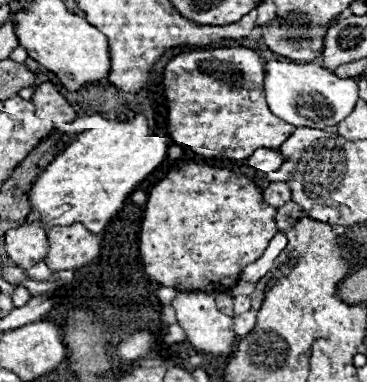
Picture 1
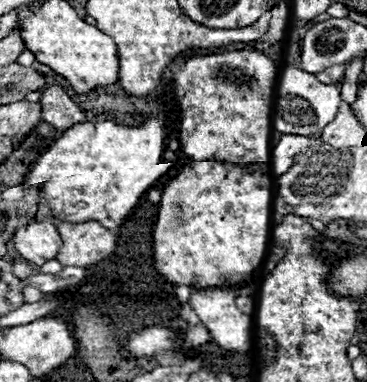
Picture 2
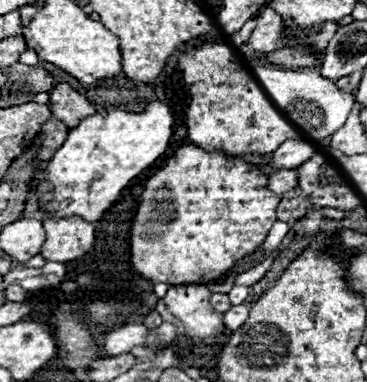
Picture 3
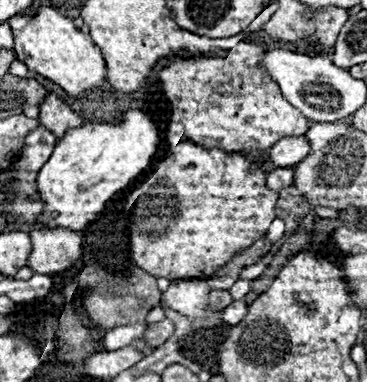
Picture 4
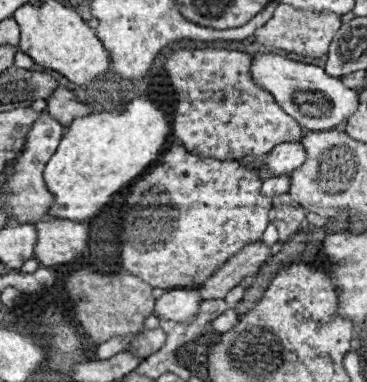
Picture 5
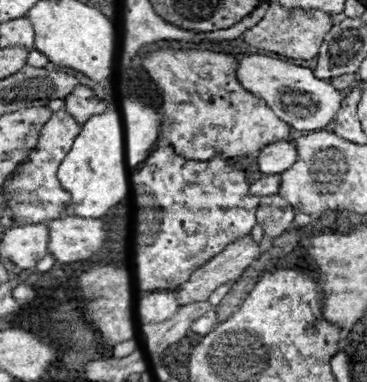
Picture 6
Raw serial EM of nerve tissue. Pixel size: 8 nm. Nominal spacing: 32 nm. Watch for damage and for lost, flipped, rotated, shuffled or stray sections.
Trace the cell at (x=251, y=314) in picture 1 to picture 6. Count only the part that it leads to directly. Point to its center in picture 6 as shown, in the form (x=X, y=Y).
(x=205, y=323)

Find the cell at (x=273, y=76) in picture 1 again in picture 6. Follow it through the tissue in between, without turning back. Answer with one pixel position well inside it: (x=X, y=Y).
(x=294, y=94)

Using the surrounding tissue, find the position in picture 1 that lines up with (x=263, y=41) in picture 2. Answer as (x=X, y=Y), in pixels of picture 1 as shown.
(x=250, y=38)

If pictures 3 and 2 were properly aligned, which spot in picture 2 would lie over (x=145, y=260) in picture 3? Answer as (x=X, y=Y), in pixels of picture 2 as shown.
(x=166, y=263)

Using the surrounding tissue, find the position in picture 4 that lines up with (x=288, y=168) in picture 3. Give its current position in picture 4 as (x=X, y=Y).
(x=282, y=168)

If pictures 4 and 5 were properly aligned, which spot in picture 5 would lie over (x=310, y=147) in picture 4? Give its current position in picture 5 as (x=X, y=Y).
(x=304, y=155)

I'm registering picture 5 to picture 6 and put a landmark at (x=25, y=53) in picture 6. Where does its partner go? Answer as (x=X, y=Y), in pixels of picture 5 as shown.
(x=11, y=55)

